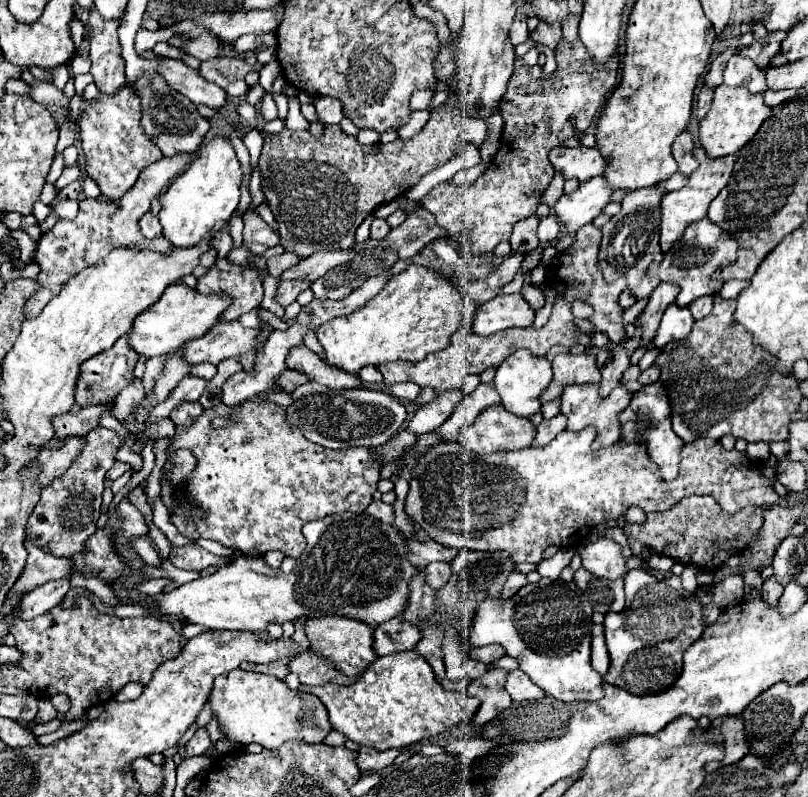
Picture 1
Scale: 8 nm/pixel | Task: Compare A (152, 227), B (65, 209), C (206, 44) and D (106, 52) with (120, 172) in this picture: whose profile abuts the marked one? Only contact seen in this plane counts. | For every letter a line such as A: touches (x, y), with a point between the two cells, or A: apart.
A: apart
B: apart
C: apart
D: touches (114, 92)

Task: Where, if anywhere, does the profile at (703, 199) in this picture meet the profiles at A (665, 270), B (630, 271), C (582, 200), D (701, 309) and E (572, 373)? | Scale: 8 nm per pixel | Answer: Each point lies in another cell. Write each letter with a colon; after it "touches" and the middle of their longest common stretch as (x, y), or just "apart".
A: touches (683, 233)
B: touches (659, 224)
C: apart
D: apart
E: apart

